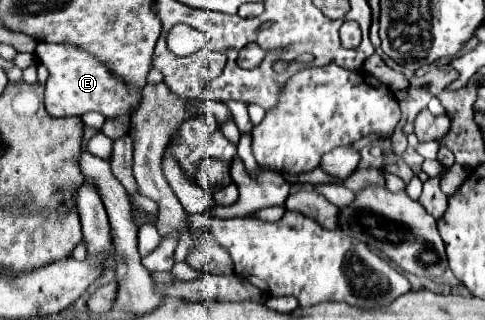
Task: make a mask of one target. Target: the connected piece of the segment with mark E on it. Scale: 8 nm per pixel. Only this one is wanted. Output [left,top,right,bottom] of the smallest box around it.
[35,42,141,118]

